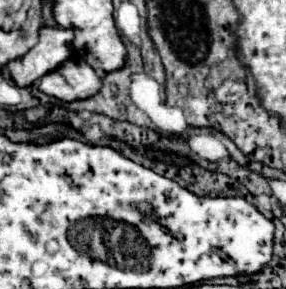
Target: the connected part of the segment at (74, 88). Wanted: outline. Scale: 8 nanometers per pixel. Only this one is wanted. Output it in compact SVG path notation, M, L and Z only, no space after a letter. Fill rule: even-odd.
M69 60L55 72L45 74L37 88L61 102L75 102L79 98L91 98L99 92L101 76L83 60Z

